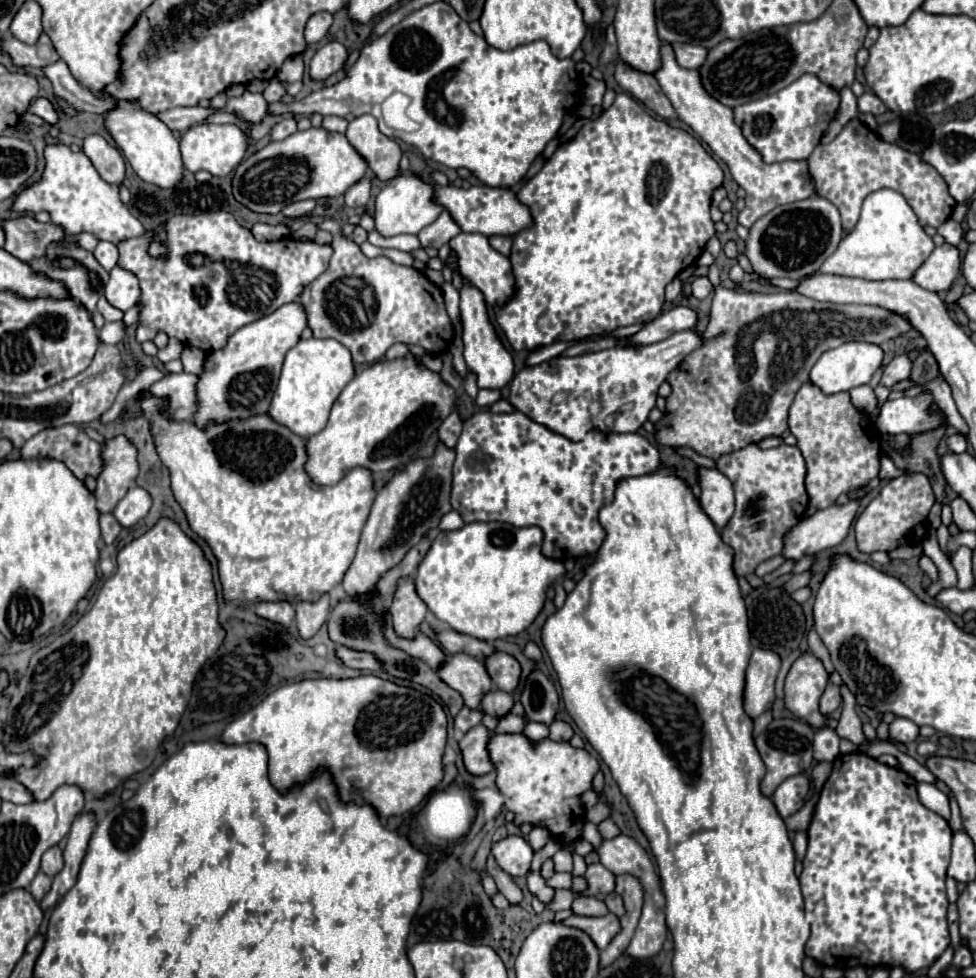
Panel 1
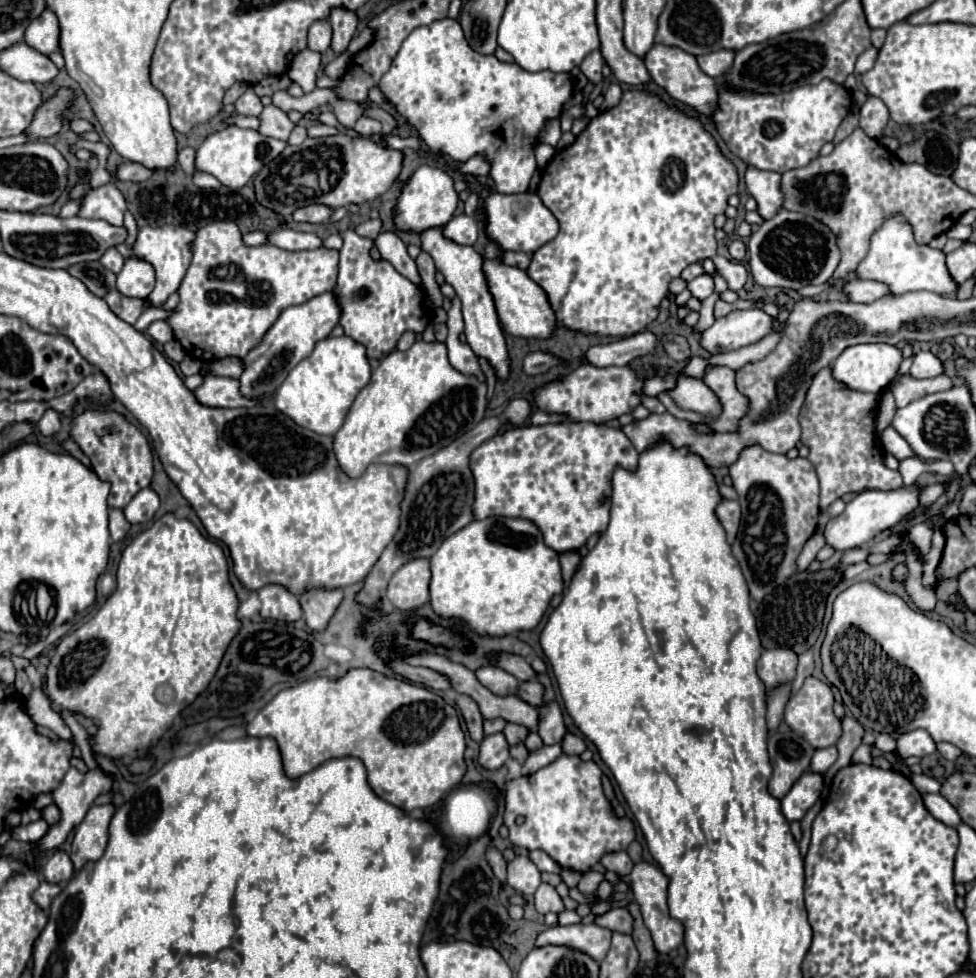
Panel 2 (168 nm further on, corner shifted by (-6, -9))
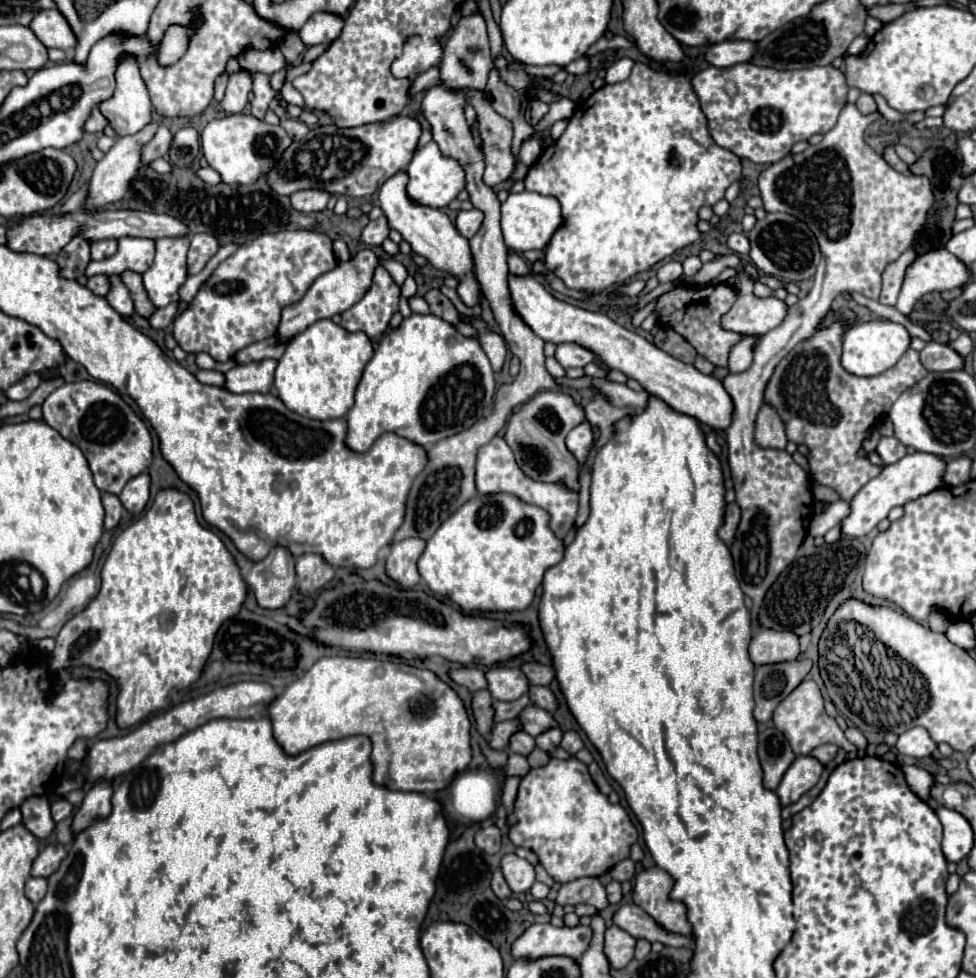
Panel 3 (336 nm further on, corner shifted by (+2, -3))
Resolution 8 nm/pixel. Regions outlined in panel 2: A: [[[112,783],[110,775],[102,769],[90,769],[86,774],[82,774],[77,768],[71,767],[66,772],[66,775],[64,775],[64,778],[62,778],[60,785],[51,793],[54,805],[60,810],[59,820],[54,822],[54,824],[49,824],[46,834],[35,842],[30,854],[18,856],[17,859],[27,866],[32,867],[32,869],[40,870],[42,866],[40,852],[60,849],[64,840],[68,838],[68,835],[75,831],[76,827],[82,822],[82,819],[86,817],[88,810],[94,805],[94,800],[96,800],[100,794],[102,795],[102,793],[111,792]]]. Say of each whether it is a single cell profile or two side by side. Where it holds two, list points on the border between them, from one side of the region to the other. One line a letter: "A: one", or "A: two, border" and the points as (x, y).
A: one

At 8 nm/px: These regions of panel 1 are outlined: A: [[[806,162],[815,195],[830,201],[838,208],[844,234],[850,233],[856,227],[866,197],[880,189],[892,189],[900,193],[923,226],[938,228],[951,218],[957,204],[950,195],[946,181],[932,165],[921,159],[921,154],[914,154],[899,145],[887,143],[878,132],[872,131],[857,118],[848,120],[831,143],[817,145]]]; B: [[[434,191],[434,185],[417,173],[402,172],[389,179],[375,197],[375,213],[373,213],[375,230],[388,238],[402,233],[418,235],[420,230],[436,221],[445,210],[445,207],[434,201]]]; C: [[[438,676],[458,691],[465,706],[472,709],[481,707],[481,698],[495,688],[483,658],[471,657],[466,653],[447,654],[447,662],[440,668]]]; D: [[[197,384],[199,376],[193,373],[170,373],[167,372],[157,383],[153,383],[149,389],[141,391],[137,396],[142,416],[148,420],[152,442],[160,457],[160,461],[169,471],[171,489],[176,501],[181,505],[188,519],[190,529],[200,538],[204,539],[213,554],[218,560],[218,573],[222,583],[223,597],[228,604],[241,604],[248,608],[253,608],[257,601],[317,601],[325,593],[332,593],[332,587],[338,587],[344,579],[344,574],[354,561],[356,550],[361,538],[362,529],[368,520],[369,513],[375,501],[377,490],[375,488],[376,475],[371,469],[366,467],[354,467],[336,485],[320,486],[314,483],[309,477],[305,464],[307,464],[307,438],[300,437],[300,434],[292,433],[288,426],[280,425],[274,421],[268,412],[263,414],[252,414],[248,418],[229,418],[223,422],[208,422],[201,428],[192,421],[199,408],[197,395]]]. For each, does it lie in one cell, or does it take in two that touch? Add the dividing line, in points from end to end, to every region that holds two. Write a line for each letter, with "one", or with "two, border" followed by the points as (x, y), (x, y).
A: one
B: one
C: one
D: two, border (147, 389), (157, 396), (164, 396), (168, 400), (168, 413), (173, 418), (190, 420)

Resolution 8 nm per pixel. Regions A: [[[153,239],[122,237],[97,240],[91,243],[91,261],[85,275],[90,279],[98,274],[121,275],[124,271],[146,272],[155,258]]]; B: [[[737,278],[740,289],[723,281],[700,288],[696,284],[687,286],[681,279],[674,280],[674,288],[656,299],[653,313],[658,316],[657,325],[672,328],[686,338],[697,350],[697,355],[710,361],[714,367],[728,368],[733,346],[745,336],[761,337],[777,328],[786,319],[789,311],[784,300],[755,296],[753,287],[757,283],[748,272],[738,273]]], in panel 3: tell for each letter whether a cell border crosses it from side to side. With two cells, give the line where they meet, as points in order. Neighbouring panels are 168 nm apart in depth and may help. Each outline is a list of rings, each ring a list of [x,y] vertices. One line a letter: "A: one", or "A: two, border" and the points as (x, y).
A: two, border (118, 241), (117, 249), (112, 255), (105, 259), (91, 261)
B: two, border (739, 289), (738, 297), (720, 319), (720, 324), (726, 329), (738, 331), (745, 335)

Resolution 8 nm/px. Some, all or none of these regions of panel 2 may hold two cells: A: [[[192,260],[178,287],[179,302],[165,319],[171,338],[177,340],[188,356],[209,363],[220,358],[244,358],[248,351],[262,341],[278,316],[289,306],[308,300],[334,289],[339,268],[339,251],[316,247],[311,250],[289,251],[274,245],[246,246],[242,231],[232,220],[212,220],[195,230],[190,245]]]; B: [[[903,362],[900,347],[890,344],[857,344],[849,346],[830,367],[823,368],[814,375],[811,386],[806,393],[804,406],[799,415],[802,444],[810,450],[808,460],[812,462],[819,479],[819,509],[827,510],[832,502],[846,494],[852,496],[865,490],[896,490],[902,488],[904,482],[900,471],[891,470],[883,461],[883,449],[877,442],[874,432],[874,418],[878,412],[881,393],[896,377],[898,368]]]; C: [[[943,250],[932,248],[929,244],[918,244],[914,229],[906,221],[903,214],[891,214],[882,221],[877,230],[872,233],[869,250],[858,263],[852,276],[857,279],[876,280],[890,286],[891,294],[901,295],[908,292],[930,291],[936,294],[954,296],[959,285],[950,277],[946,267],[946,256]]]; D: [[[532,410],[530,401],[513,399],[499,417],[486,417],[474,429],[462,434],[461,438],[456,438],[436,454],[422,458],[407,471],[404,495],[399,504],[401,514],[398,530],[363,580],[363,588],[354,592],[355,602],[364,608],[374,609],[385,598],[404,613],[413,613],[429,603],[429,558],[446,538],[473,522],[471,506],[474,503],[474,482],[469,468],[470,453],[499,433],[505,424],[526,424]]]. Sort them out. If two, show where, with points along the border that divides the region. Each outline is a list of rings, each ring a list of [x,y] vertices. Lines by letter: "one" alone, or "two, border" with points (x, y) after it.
A: one
B: two, border (829, 367), (830, 374), (848, 389), (868, 391), (880, 395)
C: one
D: two, border (428, 559), (426, 557), (418, 557), (407, 561), (389, 579), (383, 592), (384, 597)

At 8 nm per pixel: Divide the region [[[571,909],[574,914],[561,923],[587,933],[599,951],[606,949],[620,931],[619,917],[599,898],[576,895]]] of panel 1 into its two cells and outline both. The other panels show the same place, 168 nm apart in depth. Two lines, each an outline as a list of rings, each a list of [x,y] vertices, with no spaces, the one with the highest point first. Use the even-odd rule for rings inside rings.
[[[577,895],[574,898],[571,909],[574,914],[585,917],[603,917],[611,912],[603,900]]]
[[[612,912],[603,917],[585,917],[573,914],[561,923],[587,933],[599,951],[606,949],[609,941],[612,941],[620,931],[619,917],[616,917]]]

